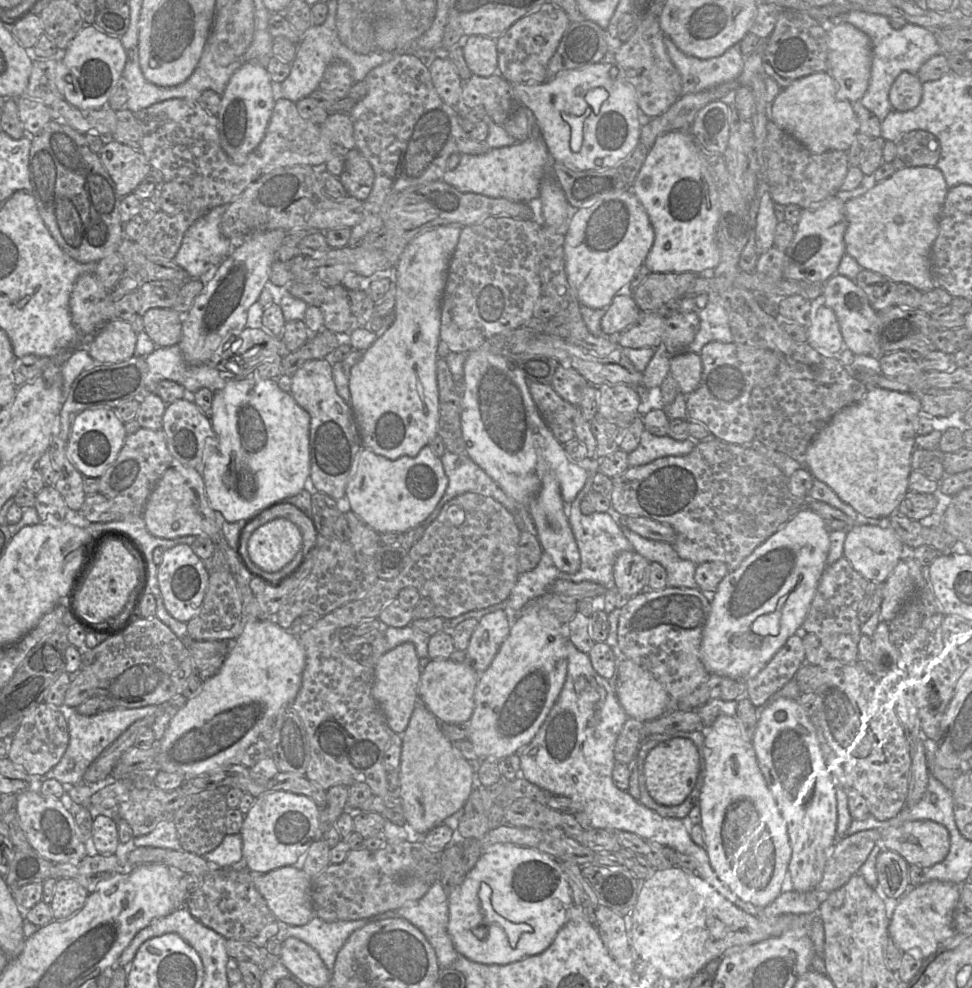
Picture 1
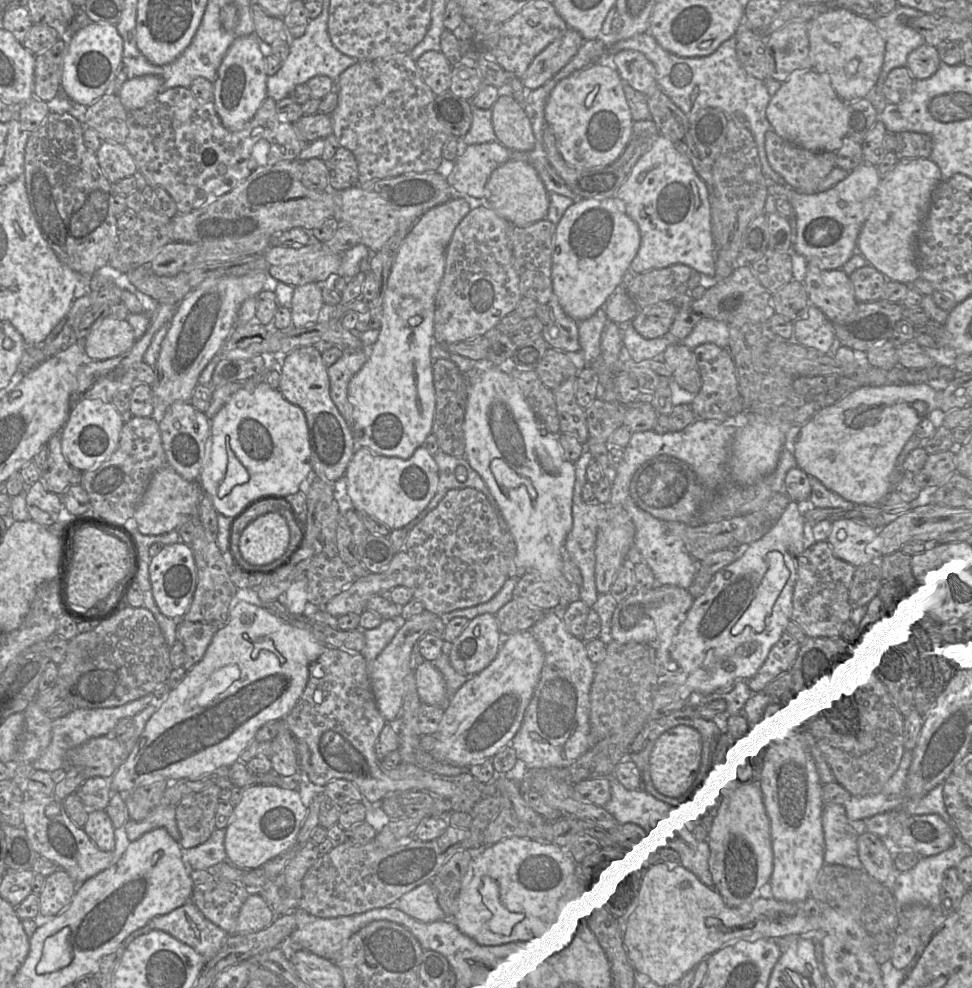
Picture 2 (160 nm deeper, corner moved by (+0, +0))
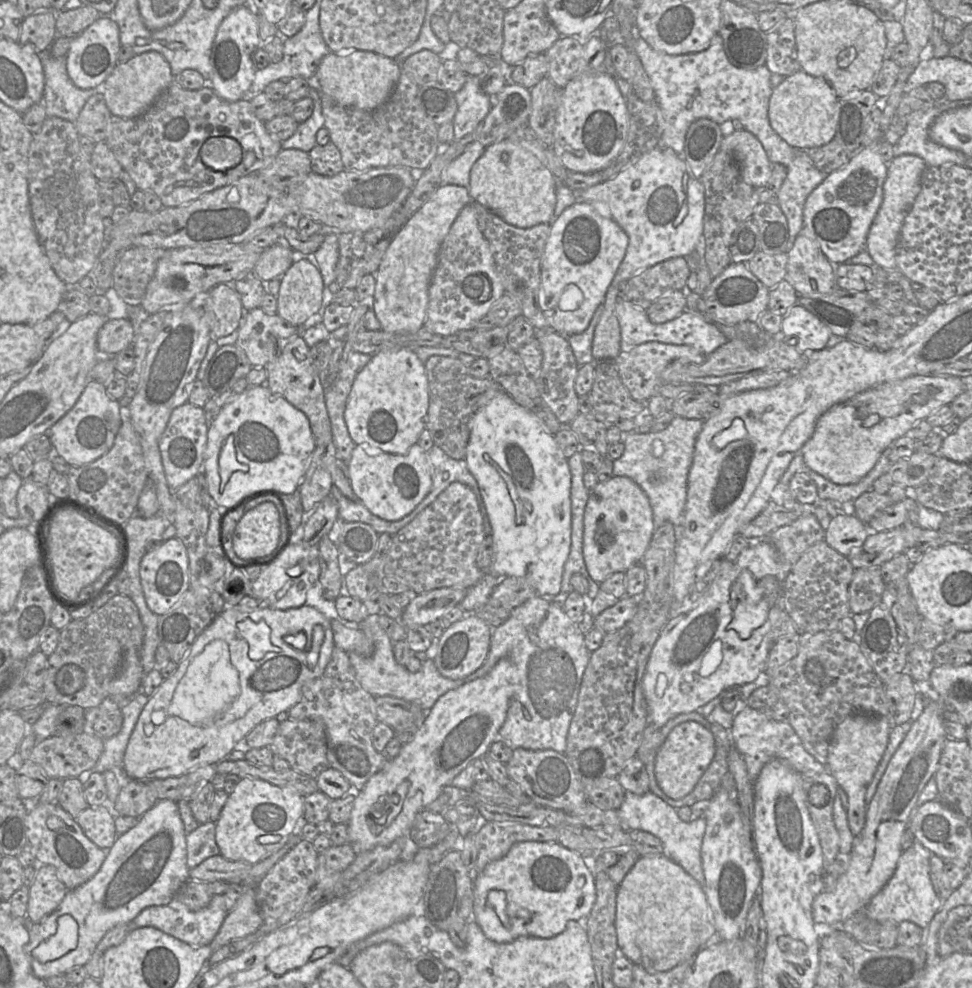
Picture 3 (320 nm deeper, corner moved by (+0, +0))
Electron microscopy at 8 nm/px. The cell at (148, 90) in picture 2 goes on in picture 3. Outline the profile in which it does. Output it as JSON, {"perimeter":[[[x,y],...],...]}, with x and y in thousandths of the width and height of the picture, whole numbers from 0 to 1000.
{"perimeter":[[[152,52],[138,56],[129,64],[120,64],[103,92],[115,117],[138,120],[157,106],[163,97],[178,83],[178,79],[175,65],[169,57],[160,52]]]}

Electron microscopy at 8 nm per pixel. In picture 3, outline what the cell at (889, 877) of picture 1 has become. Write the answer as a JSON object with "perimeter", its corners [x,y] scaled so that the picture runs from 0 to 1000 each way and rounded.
{"perimeter":[[[879,723],[869,727],[859,738],[852,757],[850,776],[864,798],[871,804],[872,835],[878,846],[883,846],[891,832],[890,805],[915,750],[918,732],[915,727]]]}

